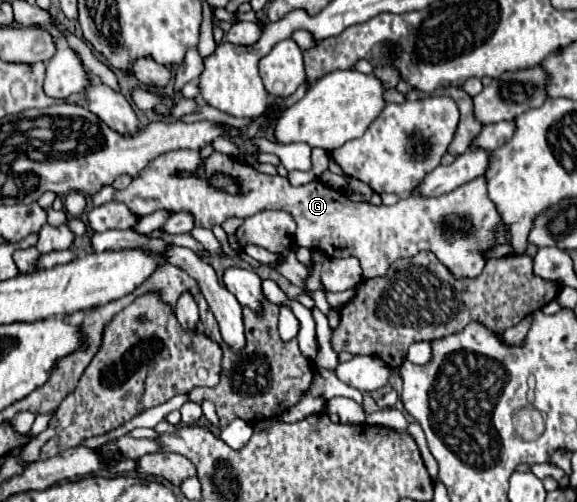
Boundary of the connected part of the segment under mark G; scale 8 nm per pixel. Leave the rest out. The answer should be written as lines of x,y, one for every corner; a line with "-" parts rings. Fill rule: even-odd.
170,151
160,157
156,157
140,175
132,177
132,183
126,189
114,189
112,185
104,185
96,195
92,195
94,205
104,205
108,201
122,201
134,211
136,215
148,215
158,209
168,209
172,213
178,211
190,211
196,219
196,225
210,229
214,223
224,223
228,217
250,217
266,209
284,209
290,211
296,219
296,245
308,247
310,251
320,251
324,257
340,257
340,255
356,255
362,267
362,279
374,279
384,277
388,273
388,267
400,257
414,257
418,251
432,251
456,279
476,279
486,263
486,253
490,249
496,249
496,233
500,227
504,227
504,221
500,219
500,211
496,211
496,205
492,199
488,199
488,185
484,177
476,177
474,181
438,195
438,197
426,197
426,195
408,195
402,197
396,205
372,205
366,201
352,201
348,199
348,193
344,189
332,189
324,185
322,181
310,181
306,185
294,187
288,183
286,177
280,175
266,175
256,171
252,165
232,159
222,153
212,153
210,157
202,157
200,151
-
228,175
240,183
240,191
236,195
224,191
222,187
216,187
212,183
214,177

